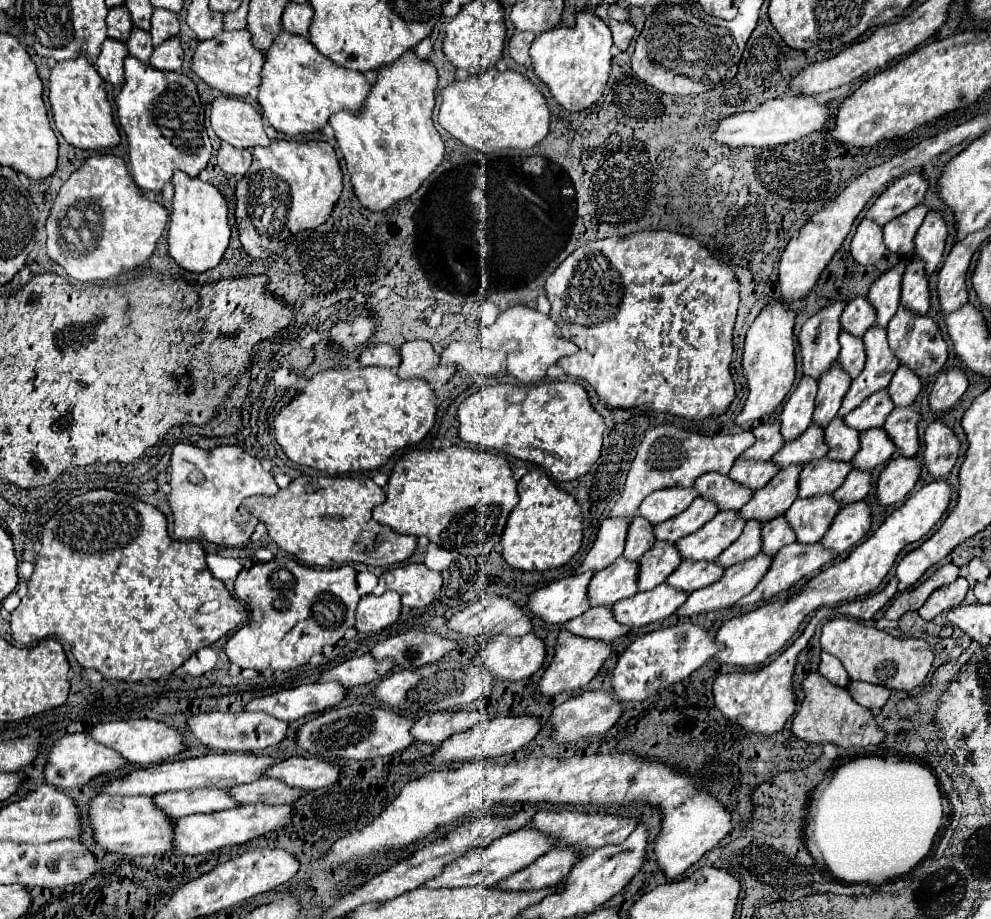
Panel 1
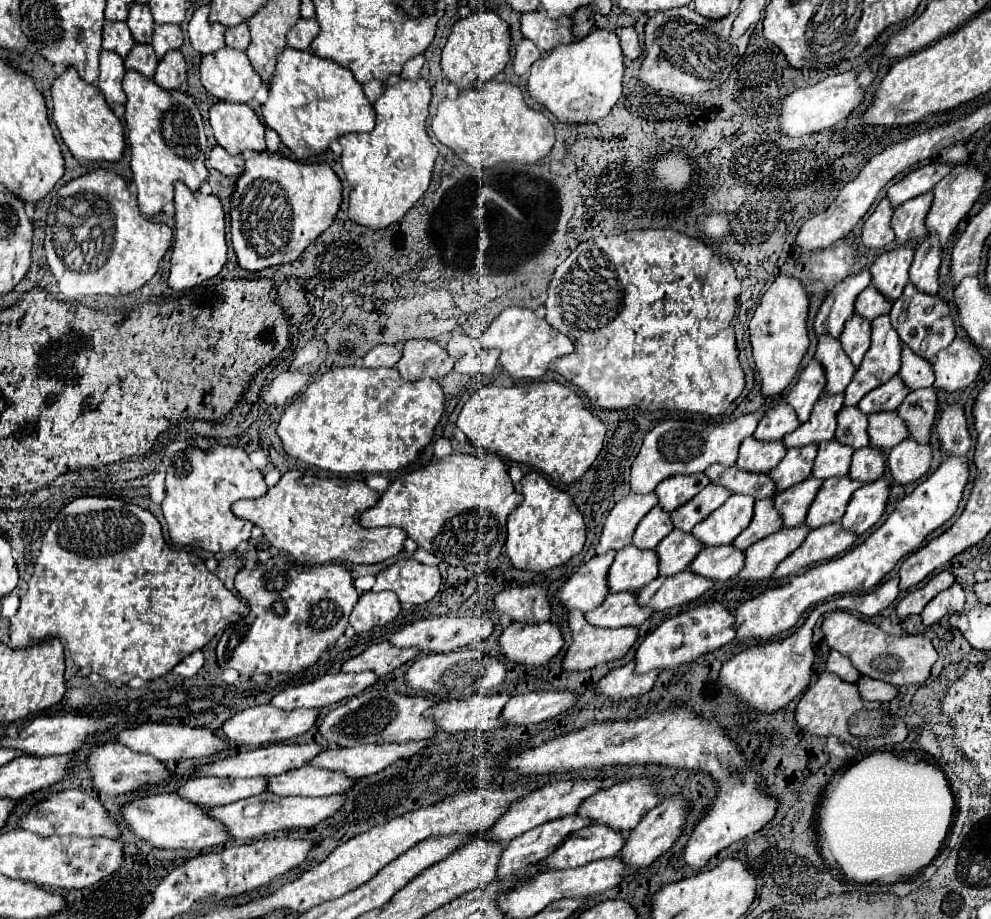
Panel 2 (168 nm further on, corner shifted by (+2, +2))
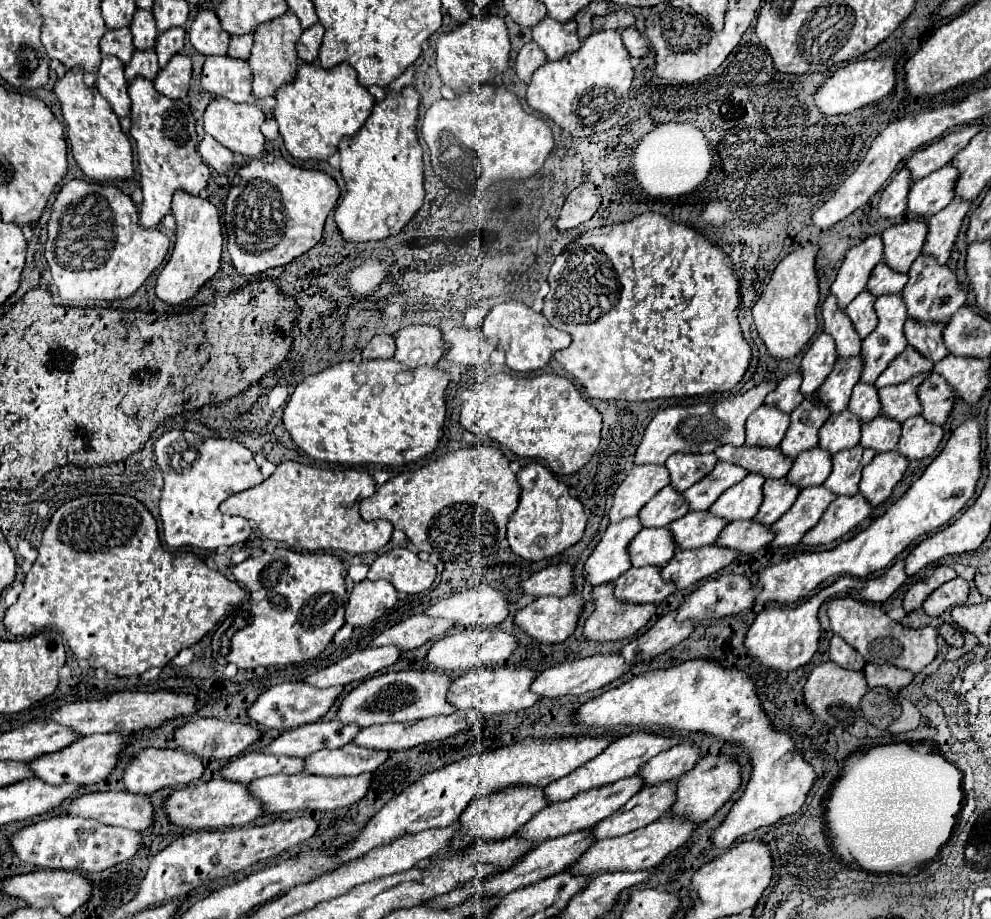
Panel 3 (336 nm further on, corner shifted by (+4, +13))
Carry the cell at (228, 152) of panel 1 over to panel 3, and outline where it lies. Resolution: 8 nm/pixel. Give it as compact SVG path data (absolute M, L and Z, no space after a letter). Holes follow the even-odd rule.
M204 136L204 140L198 146L198 152L204 158L204 162L220 174L228 172L234 166L234 154L212 136Z

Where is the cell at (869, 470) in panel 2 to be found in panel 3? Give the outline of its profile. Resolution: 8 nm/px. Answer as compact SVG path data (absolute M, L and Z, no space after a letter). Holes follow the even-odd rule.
M876 416L876 420L862 424L862 438L860 446L862 448L872 448L876 454L890 452L896 448L900 438L900 424L896 424L890 418Z

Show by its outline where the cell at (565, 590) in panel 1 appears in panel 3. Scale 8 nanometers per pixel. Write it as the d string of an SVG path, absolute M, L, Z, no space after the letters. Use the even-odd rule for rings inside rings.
M638 516L632 520L622 520L620 524L610 524L606 528L602 540L596 544L596 548L584 562L584 578L590 586L614 582L616 576L630 568L626 546L630 544L632 536L640 532L640 528L642 524Z

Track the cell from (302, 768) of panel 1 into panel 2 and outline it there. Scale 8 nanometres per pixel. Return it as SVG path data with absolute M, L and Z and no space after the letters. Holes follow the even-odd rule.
M414 741L414 743L382 743L382 745L358 745L358 747L340 747L326 749L318 757L312 759L310 765L324 769L344 771L352 779L368 777L372 773L382 771L398 759L406 759L426 749L430 741Z

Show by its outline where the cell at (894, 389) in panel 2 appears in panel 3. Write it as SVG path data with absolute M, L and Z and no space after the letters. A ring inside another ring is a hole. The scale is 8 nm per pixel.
M906 348L898 358L892 360L892 364L878 376L874 382L876 388L884 386L894 386L894 384L904 384L906 380L932 372L932 362L924 360L924 356L916 354L914 348Z

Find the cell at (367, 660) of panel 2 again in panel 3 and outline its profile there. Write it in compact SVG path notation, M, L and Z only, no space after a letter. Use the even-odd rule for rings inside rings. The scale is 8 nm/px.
M416 614L416 616L406 618L404 622L398 622L390 630L378 634L368 644L368 648L378 648L378 646L392 644L400 652L408 652L408 650L414 650L414 648L422 646L428 640L440 638L450 628L452 628L452 624L448 624L448 620L432 620L424 614Z

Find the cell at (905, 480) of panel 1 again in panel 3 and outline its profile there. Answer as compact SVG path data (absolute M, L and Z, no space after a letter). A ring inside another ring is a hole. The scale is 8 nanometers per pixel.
M916 416L902 424L902 434L896 450L908 460L922 460L936 452L942 436L942 426L926 424L922 416Z

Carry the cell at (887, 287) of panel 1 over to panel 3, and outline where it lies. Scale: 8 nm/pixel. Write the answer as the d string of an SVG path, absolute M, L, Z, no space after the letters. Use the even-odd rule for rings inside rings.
M902 222L896 226L890 226L886 232L882 232L882 244L884 244L884 264L892 270L904 274L912 266L912 262L918 258L924 238L926 238L926 222Z

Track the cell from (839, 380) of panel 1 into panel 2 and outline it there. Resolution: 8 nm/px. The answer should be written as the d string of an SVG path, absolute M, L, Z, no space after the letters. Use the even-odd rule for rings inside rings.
M822 335L822 339L818 339L818 349L814 357L826 369L826 393L828 395L842 393L852 381L856 367L850 363L850 357L844 353L840 339Z

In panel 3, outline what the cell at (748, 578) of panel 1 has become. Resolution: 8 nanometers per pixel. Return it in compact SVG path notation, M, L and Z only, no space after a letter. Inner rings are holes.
M824 486L802 490L794 506L770 526L774 532L774 540L766 548L774 550L798 544L804 532L810 530L820 520L820 516L824 514L832 500L834 500L832 492L828 492Z

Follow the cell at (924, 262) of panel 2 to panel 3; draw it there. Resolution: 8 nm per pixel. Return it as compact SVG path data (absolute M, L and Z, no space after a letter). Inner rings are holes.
M954 198L944 210L928 218L928 234L926 242L922 246L922 254L936 258L936 262L942 266L950 258L950 248L958 236L960 224L970 208L970 202L964 202L960 198Z

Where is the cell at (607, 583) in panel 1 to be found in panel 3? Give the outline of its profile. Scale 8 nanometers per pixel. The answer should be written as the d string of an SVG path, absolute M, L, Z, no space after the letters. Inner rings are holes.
M642 528L632 542L628 544L628 556L632 560L632 566L664 566L672 556L672 536L668 536L668 528Z

